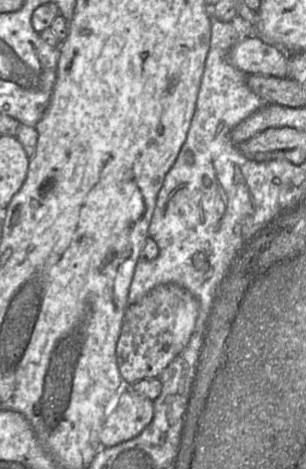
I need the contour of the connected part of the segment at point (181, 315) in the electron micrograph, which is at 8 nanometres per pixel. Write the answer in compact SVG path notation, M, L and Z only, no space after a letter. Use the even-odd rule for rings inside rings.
M173 283L158 285L137 303L129 305L117 342L117 361L123 380L133 384L143 378L158 377L188 344L198 313L197 299Z

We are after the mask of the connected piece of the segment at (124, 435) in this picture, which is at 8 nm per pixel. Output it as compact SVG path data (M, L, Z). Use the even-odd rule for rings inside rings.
M129 387L124 389L101 428L101 447L111 447L136 437L149 425L153 415L153 400Z

